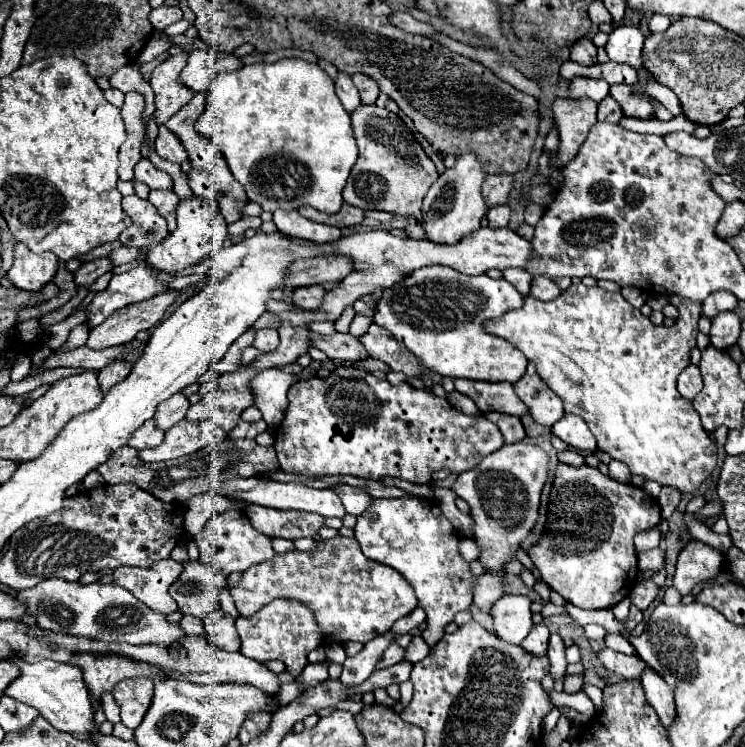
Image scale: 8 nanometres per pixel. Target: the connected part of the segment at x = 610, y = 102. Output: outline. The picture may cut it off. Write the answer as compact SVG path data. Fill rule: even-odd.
M607 96L607 98L603 98L603 102L599 102L597 118L599 118L599 122L613 122L613 124L617 124L623 118L621 106L611 96Z

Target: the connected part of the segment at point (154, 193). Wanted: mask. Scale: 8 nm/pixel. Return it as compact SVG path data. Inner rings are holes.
M151 190L149 202L169 222L169 230L173 232L175 226L177 226L177 222L175 222L175 206L179 202L179 196L173 190Z

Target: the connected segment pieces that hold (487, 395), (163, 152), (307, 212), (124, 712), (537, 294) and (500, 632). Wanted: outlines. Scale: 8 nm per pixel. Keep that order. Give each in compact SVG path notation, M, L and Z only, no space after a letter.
M453 380L455 390L469 396L481 412L503 412L521 416L527 412L527 406L519 400L513 390L513 384L507 382L473 382L473 380Z
M159 126L159 136L155 140L155 150L161 158L165 158L169 162L175 162L175 164L181 164L181 162L187 160L187 152L183 150L183 146L175 138L175 134L171 134L167 130L167 126Z
M345 204L337 214L325 214L325 212L319 212L311 206L301 206L299 208L299 214L305 216L305 218L311 218L313 222L323 222L327 226L339 226L339 228L345 228L345 226L359 226L365 218L363 210L351 206L351 204Z
M127 678L113 688L113 696L115 702L121 706L121 722L127 728L135 730L151 706L153 680Z
M533 276L533 282L531 282L531 290L529 290L529 296L537 298L537 300L553 300L561 294L561 290L555 286L553 280L545 278L545 276Z
M505 594L491 606L491 618L495 634L511 644L521 644L533 628L531 622L531 600L527 596Z

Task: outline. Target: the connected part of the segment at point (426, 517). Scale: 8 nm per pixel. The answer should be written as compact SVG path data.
M403 496L403 498L389 498L389 500L373 500L371 506L357 518L355 524L355 538L361 544L361 552L375 562L387 564L395 568L415 590L415 596L419 600L419 606L427 614L427 630L423 632L425 642L433 648L445 634L445 626L453 622L455 614L461 610L467 610L473 602L473 582L475 578L469 572L469 564L461 558L457 550L459 536L453 528L453 524L443 516L439 506L433 500L427 498L415 498L415 496Z

